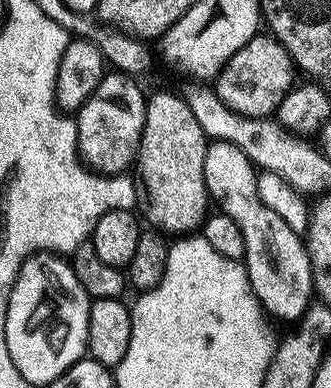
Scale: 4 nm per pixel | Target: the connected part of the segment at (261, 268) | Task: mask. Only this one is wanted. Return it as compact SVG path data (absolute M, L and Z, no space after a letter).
M284 225L263 238L263 242L245 242L245 265L251 290L268 315L292 323L306 315L313 299L311 255L304 239L293 228Z

